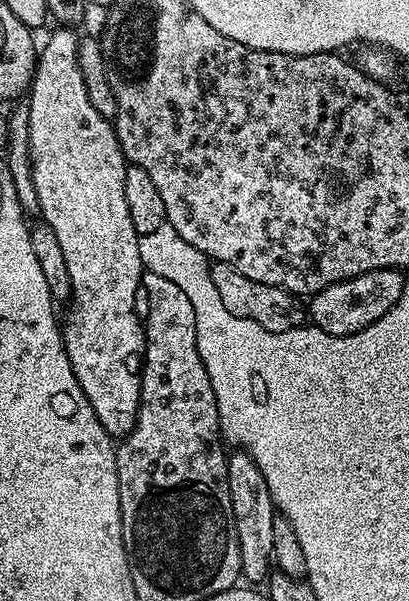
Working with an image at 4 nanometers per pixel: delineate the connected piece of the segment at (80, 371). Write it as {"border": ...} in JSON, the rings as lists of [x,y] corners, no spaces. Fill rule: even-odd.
{"border":[[[62,26],[57,29],[46,40],[46,45],[41,45],[40,51],[36,56],[36,67],[34,69],[34,79],[28,89],[28,107],[30,109],[30,169],[34,175],[34,185],[36,186],[36,198],[38,199],[38,210],[41,219],[54,231],[56,238],[60,241],[60,250],[64,253],[64,262],[68,262],[68,278],[72,278],[72,290],[70,291],[72,303],[70,308],[70,321],[64,324],[64,339],[66,342],[66,353],[68,362],[72,362],[72,374],[76,374],[80,390],[88,398],[96,418],[100,418],[100,426],[112,438],[125,438],[136,426],[138,421],[138,403],[140,402],[140,390],[142,389],[142,361],[143,353],[146,351],[146,334],[144,331],[144,320],[140,315],[140,308],[134,305],[134,295],[139,295],[142,282],[142,259],[140,258],[140,246],[138,245],[139,234],[132,226],[132,218],[128,218],[128,202],[124,202],[124,174],[128,167],[126,156],[122,152],[122,147],[118,141],[118,134],[114,130],[113,123],[104,119],[100,110],[92,106],[88,98],[88,90],[84,86],[84,74],[80,74],[78,65],[78,41],[80,39],[77,31],[69,27]]]}

